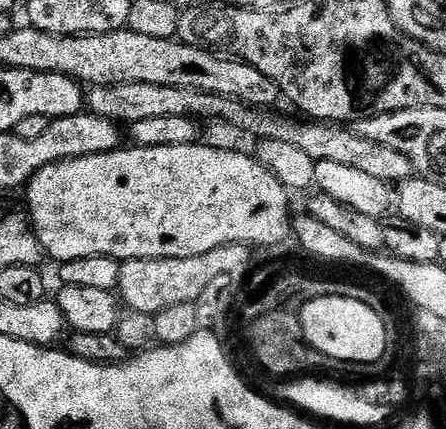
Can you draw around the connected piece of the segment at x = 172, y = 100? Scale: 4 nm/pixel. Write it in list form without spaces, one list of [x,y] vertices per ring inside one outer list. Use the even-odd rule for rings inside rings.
[[[114,83],[113,85],[93,85],[86,93],[87,112],[94,115],[102,115],[102,119],[110,119],[117,123],[131,123],[142,119],[158,119],[165,115],[182,115],[183,117],[221,117],[224,121],[229,121],[232,125],[237,125],[240,129],[245,129],[248,133],[253,133],[256,139],[265,137],[280,137],[284,141],[294,143],[294,147],[302,147],[306,155],[315,161],[325,161],[326,163],[343,163],[346,167],[355,167],[358,171],[363,171],[366,175],[374,175],[376,179],[382,179],[389,183],[399,183],[407,181],[413,176],[414,170],[412,161],[402,151],[394,151],[394,147],[384,147],[382,143],[376,143],[374,139],[366,139],[356,133],[355,128],[345,127],[340,123],[329,123],[327,121],[314,121],[302,119],[300,123],[294,121],[288,123],[280,122],[278,118],[271,117],[271,112],[261,111],[253,106],[245,105],[242,101],[235,101],[233,97],[223,97],[214,95],[206,91],[198,91],[190,87],[162,87],[158,83]]]

